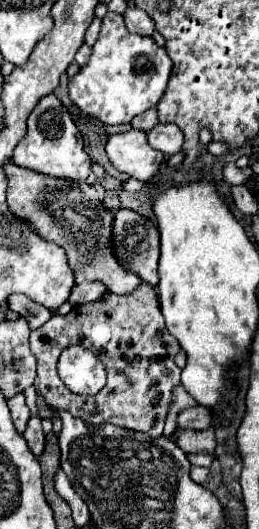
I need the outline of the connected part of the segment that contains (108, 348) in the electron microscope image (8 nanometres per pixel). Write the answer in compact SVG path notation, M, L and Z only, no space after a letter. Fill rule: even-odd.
M142 282L132 294L116 296L108 292L96 302L74 306L66 316L54 316L36 328L30 334L30 348L38 360L36 390L48 406L66 410L90 424L116 424L120 428L146 432L154 438L162 434L174 402L174 388L180 386L180 368L174 362L180 346L164 324L154 286ZM70 344L92 350L104 364L108 382L98 394L72 394L60 382L56 370L58 356Z

